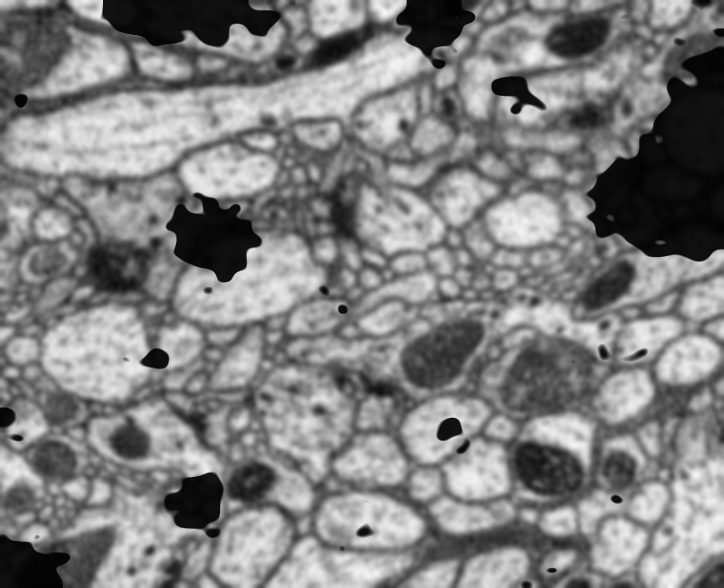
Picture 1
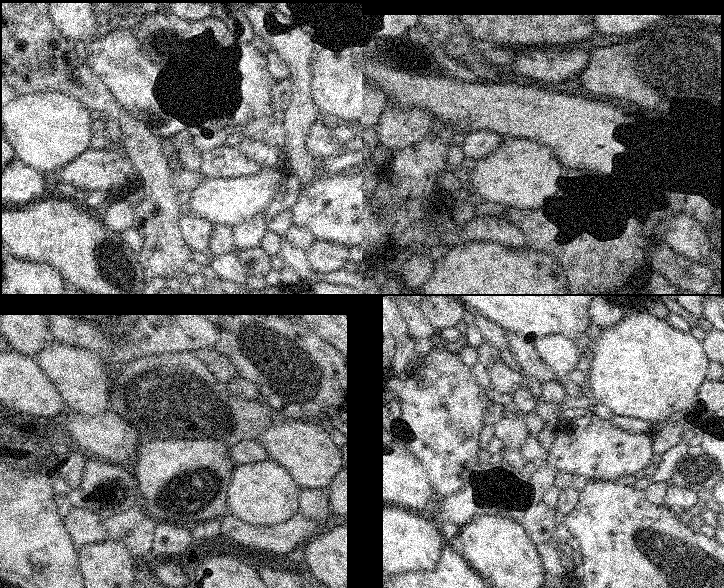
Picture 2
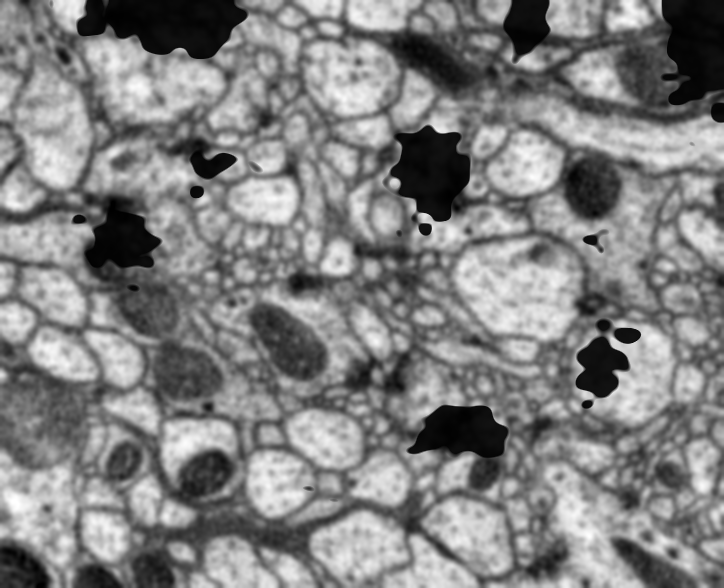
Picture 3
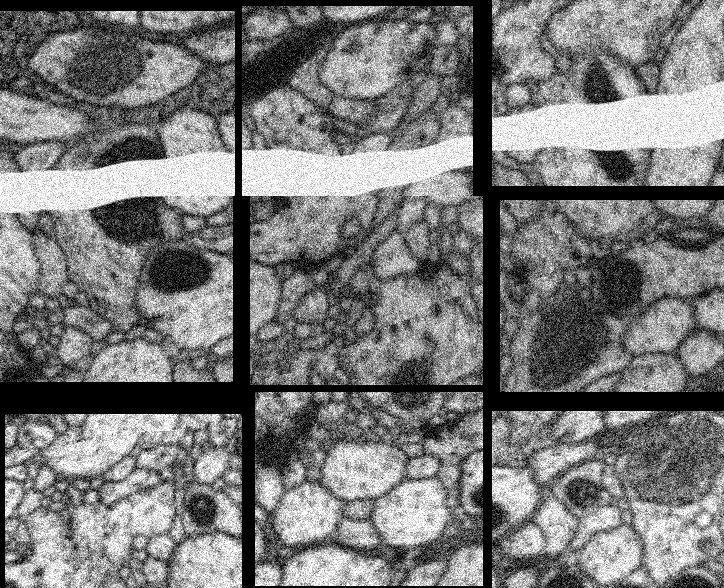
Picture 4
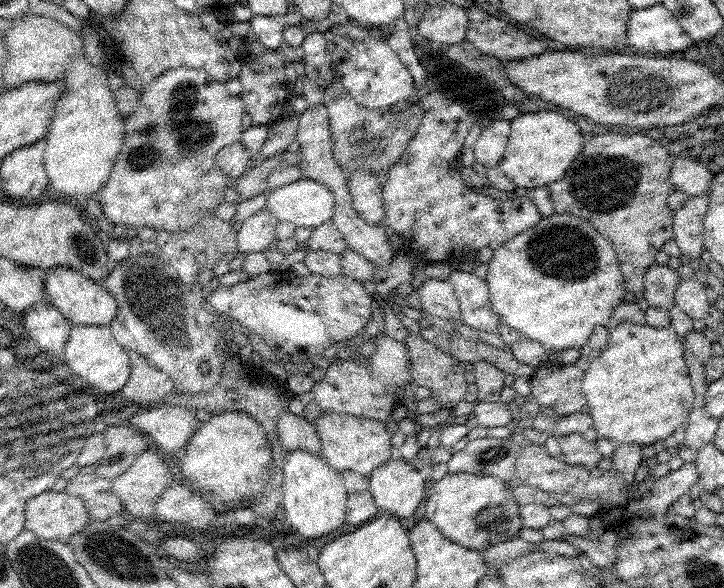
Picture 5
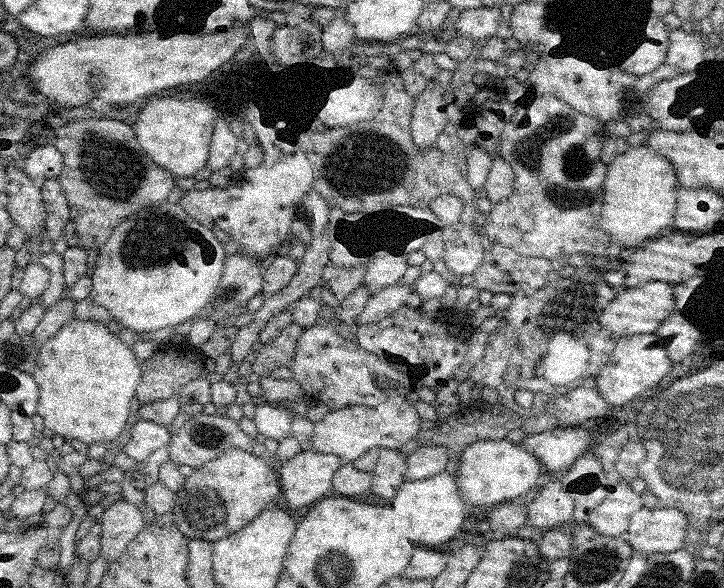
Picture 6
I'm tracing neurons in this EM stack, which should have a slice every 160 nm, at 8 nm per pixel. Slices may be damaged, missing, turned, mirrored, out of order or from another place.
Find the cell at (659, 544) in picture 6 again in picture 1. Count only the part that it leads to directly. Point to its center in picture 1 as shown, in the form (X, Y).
(622, 541)

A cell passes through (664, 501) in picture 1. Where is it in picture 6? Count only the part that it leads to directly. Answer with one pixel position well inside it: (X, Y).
(612, 518)

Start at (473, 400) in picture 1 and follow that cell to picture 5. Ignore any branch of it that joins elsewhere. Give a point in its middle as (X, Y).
(358, 444)

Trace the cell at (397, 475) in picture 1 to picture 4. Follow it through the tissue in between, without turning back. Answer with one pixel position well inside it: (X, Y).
(309, 514)

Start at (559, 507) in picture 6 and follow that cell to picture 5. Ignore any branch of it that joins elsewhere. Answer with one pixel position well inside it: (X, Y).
(181, 507)

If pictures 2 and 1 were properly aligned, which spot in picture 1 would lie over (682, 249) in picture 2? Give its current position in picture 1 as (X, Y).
(41, 245)

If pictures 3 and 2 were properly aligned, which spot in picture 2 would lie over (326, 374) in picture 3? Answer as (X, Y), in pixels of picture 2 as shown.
(320, 394)

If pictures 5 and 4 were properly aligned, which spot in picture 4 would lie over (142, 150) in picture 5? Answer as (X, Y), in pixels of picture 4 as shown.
(610, 166)

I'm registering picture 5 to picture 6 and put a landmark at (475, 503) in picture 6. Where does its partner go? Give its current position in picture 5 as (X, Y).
(277, 496)

